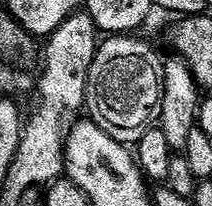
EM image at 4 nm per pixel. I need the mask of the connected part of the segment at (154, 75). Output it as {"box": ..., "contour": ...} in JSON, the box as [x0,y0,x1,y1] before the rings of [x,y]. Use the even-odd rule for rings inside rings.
{"box":[85,34,165,146],"contour":[[[111,34],[100,43],[93,58],[93,66],[89,66],[85,101],[85,112],[89,119],[97,126],[101,126],[101,130],[105,130],[109,138],[128,146],[138,144],[148,130],[156,127],[165,94],[164,57],[159,57],[153,45],[146,44],[145,41],[138,40],[139,38],[135,34]]]}

